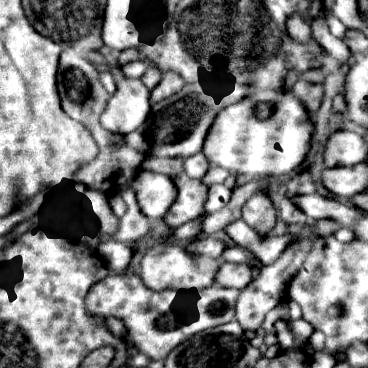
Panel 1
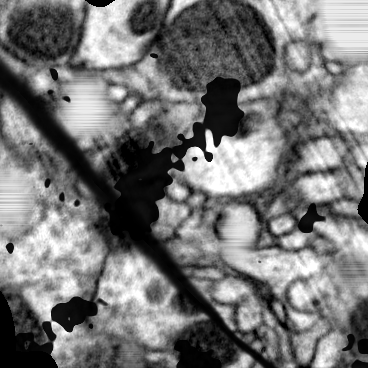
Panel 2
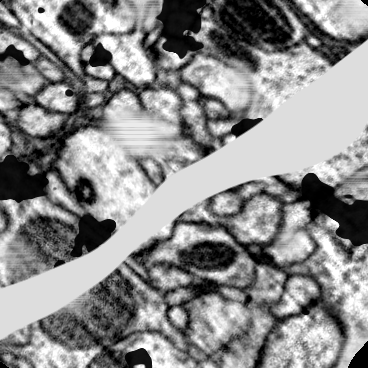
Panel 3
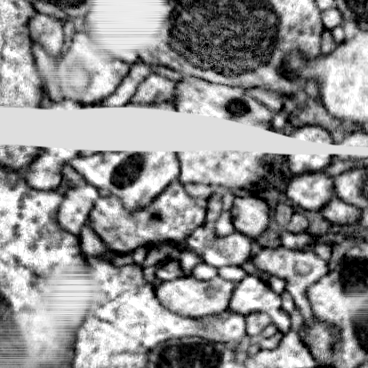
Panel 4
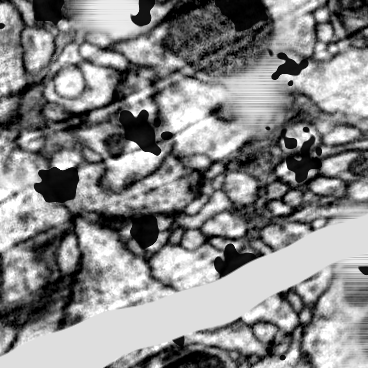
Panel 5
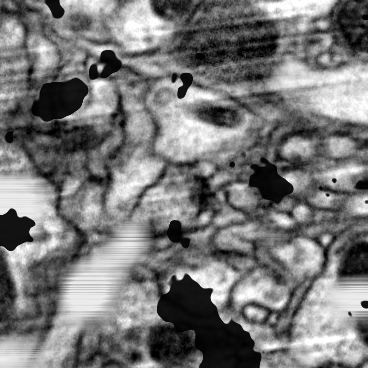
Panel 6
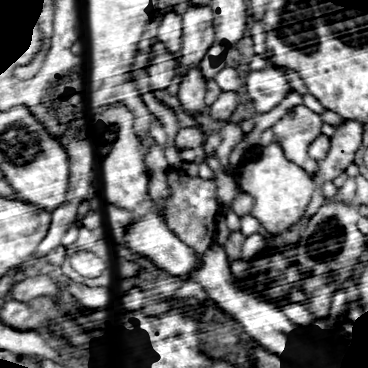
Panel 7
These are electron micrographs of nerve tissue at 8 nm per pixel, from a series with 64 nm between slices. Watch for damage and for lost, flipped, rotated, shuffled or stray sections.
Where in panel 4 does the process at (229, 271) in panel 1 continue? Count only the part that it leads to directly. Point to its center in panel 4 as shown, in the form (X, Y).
(252, 296)

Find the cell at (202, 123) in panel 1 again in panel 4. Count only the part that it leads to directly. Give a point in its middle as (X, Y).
(137, 175)

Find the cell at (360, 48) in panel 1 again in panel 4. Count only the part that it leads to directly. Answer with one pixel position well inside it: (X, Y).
(332, 19)

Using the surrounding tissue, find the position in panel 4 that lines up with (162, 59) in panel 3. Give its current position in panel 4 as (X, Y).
(252, 282)

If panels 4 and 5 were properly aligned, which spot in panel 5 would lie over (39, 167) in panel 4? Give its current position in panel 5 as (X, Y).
(28, 131)

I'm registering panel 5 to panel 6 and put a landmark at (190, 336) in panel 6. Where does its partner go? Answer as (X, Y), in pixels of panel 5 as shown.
(199, 356)

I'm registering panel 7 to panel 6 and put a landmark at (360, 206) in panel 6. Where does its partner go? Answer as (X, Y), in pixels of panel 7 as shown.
(233, 21)

